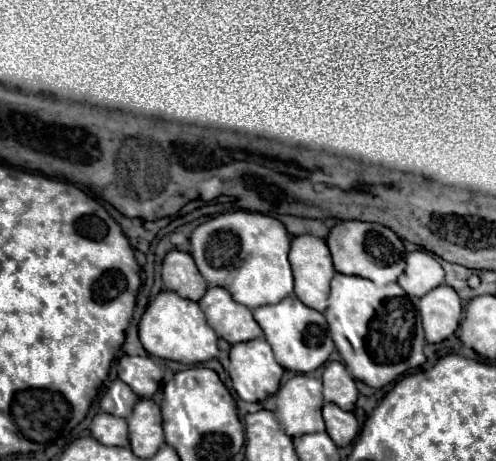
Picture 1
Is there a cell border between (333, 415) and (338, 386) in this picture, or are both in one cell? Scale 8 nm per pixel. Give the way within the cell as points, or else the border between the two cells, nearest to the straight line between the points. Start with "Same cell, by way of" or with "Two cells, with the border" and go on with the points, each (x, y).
Two cells, with the border (325, 402), (335, 403), (344, 411), (353, 412)

